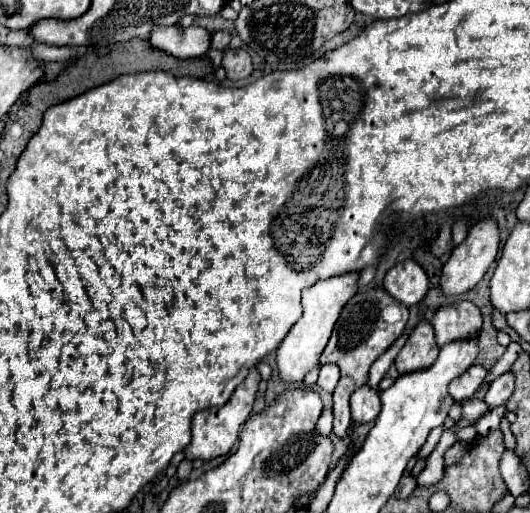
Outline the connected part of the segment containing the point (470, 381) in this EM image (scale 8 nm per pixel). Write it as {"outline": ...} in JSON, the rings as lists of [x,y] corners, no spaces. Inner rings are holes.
{"outline":[[[471,365],[459,379],[455,379],[449,385],[449,393],[457,403],[465,403],[473,399],[473,395],[481,389],[485,377],[487,377],[487,369],[483,365]]]}

